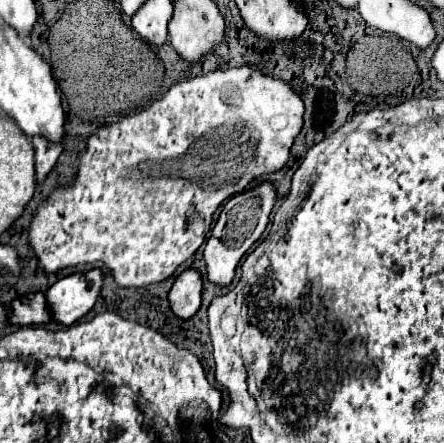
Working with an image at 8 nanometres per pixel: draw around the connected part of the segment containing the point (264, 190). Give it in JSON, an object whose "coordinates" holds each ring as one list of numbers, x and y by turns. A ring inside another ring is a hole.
{"coordinates":[[260,183,256,189,238,193,232,199,228,199,228,203,224,205,224,209,216,221,216,227,210,235,210,239,206,241,206,247,204,247,206,279,210,283,214,283,218,287,228,287,232,283,240,259,250,251,250,247,264,233,274,203,276,203,276,191,270,183]]}

